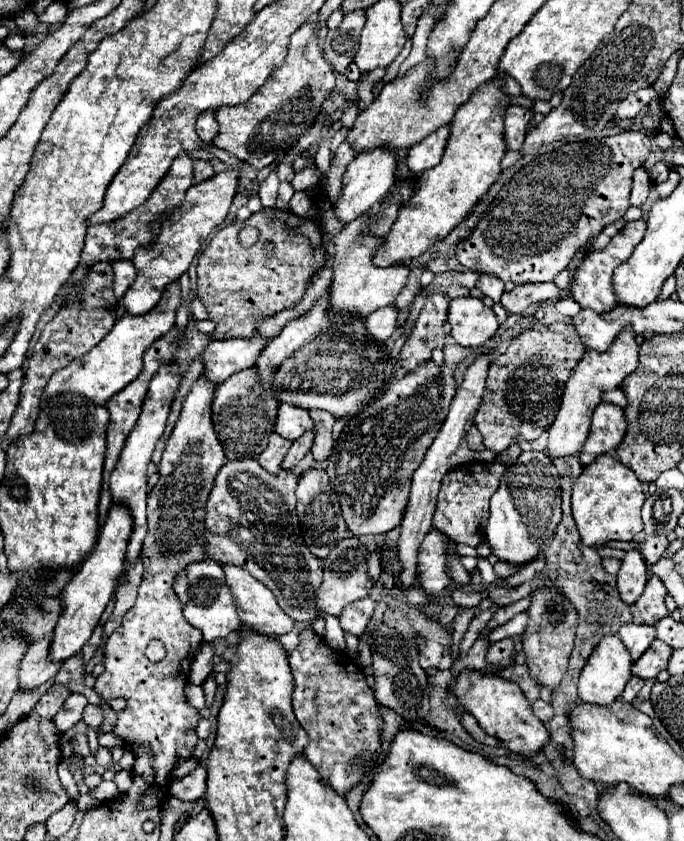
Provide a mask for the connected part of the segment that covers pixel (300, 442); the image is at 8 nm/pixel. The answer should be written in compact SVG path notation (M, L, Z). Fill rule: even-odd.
M314 430L306 432L296 442L292 442L292 448L288 450L286 458L282 460L282 470L292 470L308 454L308 450L312 448L312 442L314 442Z

